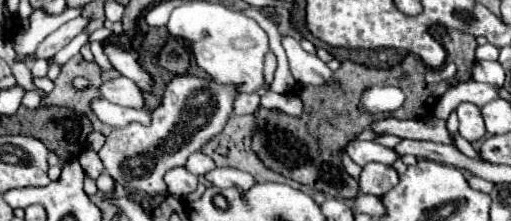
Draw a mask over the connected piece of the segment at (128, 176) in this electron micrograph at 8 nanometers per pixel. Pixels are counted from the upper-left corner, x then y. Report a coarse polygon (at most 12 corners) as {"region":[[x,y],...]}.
{"region":[[175,76],[151,126],[99,150],[127,190],[167,194],[233,114],[235,88]]}

